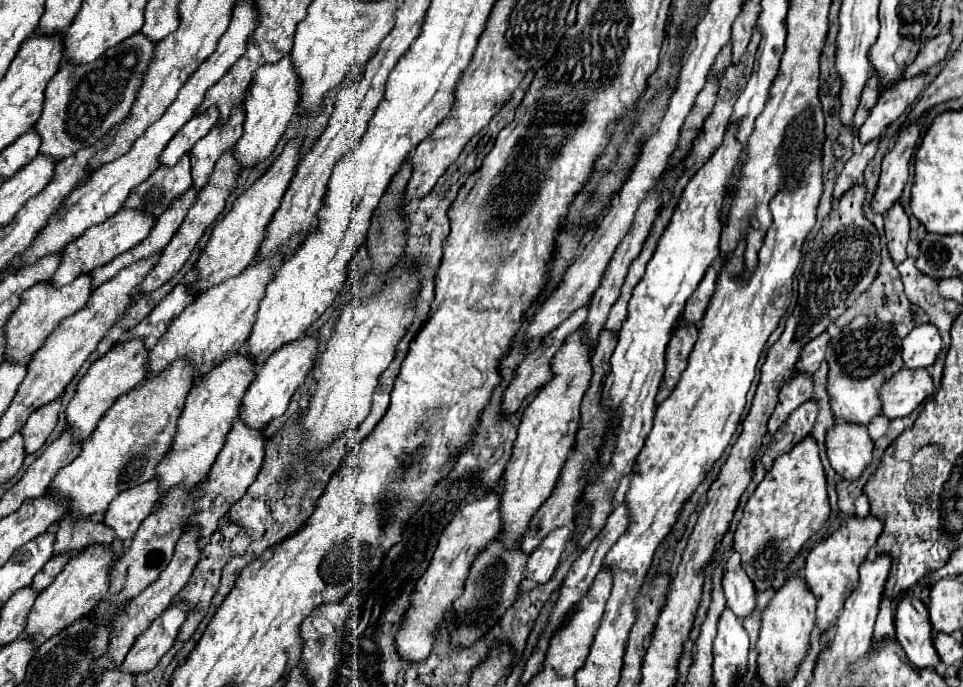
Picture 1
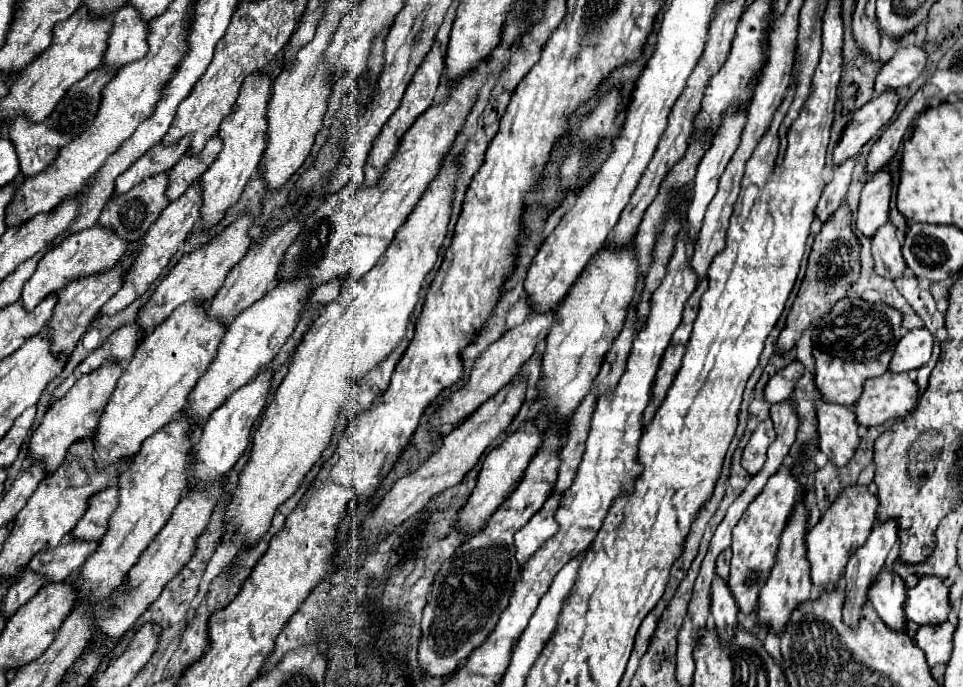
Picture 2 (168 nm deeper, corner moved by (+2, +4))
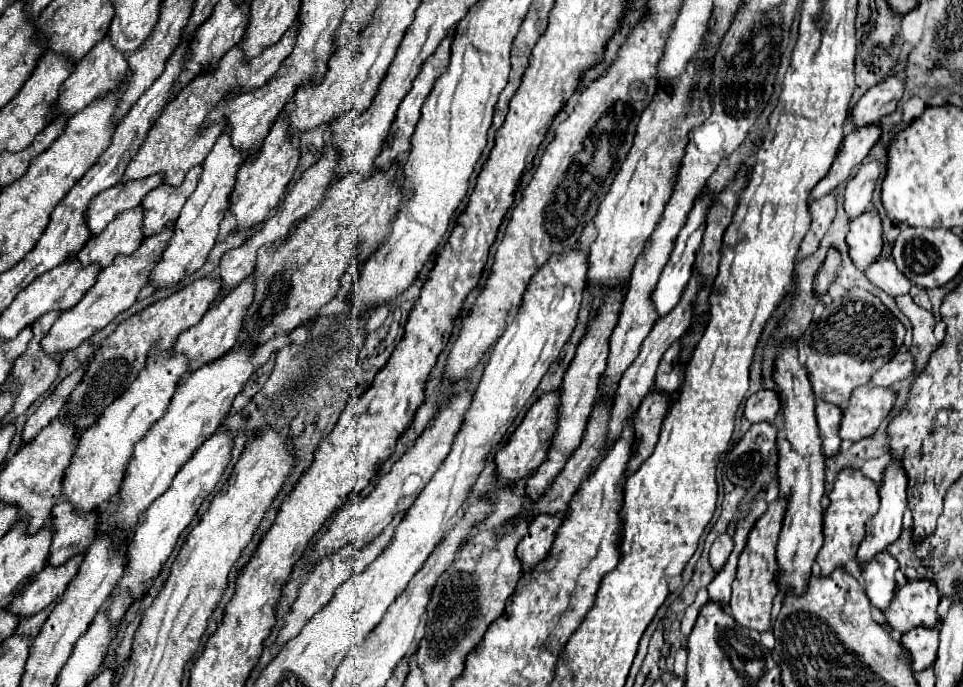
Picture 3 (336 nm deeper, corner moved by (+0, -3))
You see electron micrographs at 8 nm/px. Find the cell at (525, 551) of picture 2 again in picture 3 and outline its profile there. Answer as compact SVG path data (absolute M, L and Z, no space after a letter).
M539 514L531 520L529 532L517 546L517 558L523 566L535 566L547 556L551 536L555 536L555 528L559 528L559 516L561 514Z

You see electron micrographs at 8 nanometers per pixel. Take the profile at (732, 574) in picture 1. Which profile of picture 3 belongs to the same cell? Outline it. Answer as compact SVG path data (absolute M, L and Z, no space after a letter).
M727 532L721 534L721 536L717 536L717 540L711 546L711 556L709 556L709 562L711 562L713 570L723 568L723 564L729 560L731 552L733 552L733 540L731 540L731 536L727 536Z

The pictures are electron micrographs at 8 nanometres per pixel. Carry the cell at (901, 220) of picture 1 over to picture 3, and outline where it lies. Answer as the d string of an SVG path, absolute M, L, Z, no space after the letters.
M877 258L871 268L865 270L865 276L881 290L885 290L889 296L901 296L907 294L911 288L911 282L905 278L905 274L897 268L893 258Z

